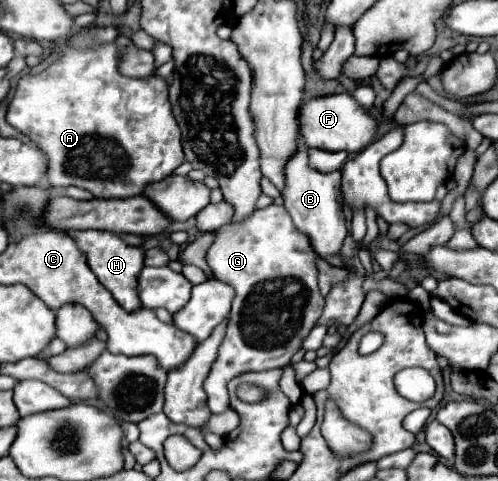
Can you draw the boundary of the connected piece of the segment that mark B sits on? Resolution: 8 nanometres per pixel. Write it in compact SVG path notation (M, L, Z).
M299 140L297 154L289 160L285 168L285 210L293 218L293 224L307 234L313 250L321 256L339 256L343 240L347 236L347 218L345 218L345 204L341 194L341 172L321 174L307 166L307 146Z

